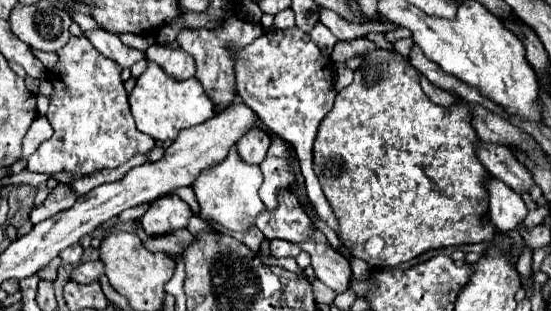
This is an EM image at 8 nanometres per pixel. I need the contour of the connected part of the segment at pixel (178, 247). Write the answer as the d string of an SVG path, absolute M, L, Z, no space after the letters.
M138 223L138 237L144 239L144 247L154 251L154 253L166 253L166 255L180 255L184 253L192 243L194 243L194 235L186 229L186 231L174 231L174 235L162 235L162 239L146 239L142 235L142 227Z

